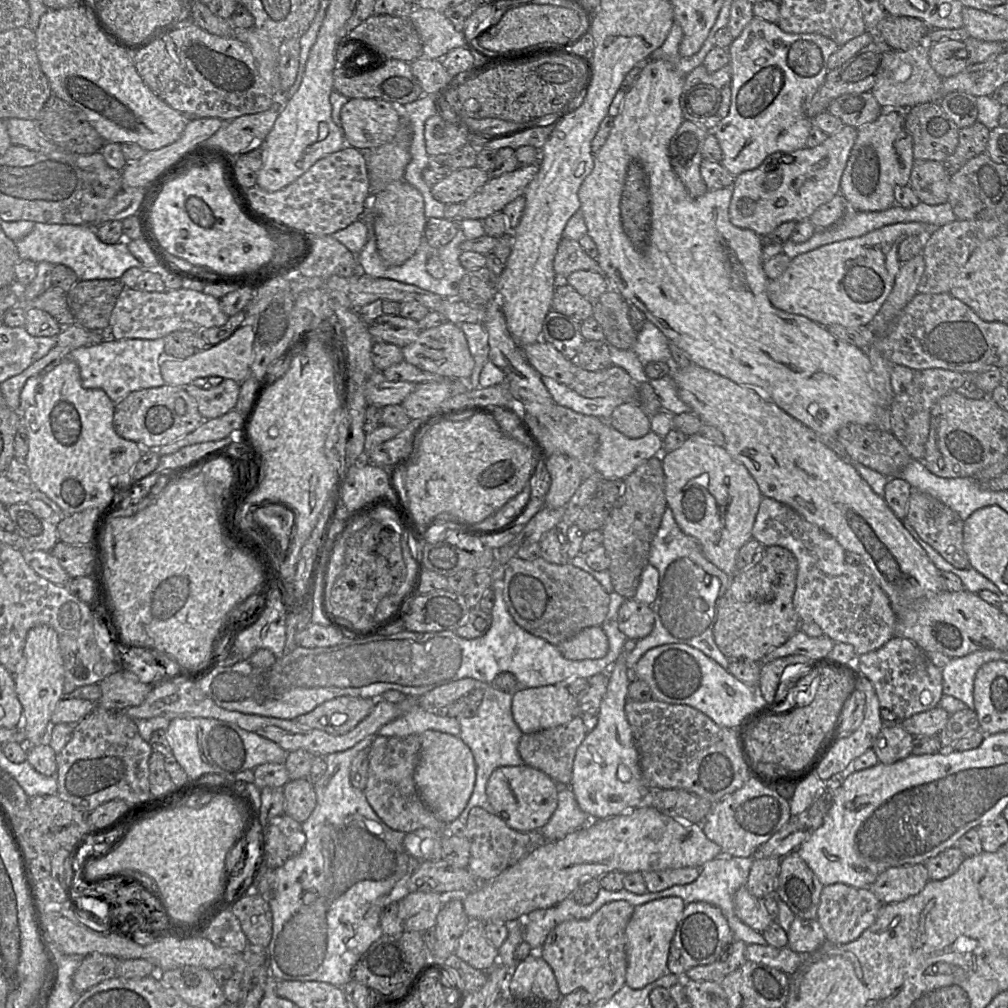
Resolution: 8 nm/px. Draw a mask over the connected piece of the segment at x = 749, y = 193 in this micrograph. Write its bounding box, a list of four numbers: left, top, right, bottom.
[729,125,857,236]

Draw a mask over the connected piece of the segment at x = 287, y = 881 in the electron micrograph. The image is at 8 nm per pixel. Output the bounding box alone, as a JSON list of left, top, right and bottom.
[267,736,420,987]

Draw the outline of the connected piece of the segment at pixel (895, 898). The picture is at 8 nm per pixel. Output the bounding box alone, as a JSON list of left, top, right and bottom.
[868,864,929,904]

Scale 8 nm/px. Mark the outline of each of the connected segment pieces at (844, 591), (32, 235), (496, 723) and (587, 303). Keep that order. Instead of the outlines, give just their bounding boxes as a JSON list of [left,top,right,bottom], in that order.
[[752,496,896,655],[16,223,144,280],[457,685,526,824],[552,281,593,322]]

